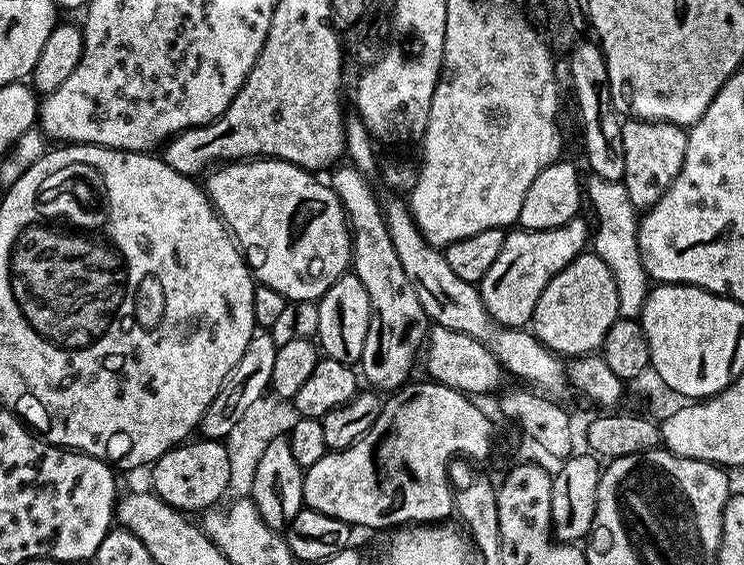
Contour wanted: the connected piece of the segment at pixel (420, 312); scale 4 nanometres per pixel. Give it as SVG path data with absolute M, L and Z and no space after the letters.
M351 164L339 165L332 174L328 180L329 185L335 190L344 208L349 231L352 233L350 266L353 275L365 287L366 294L370 294L370 326L366 330L366 346L362 346L358 368L362 376L364 371L364 376L373 384L369 384L373 389L399 390L409 383L411 376L408 375L411 374L412 367L415 364L417 367L418 357L430 331L430 321L394 251L394 244L386 230L383 207L369 186L369 179Z

